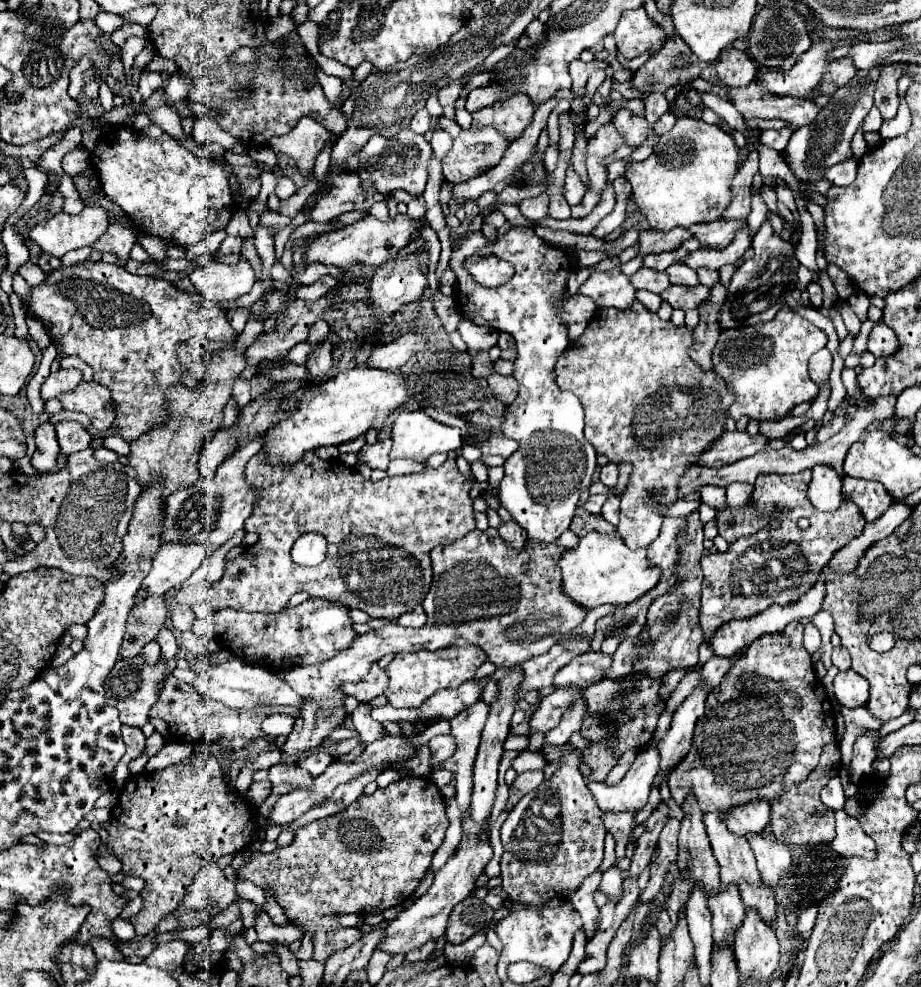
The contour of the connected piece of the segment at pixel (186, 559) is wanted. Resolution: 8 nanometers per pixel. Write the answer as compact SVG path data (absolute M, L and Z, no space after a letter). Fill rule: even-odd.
M161 545L151 559L151 569L141 581L147 597L161 597L181 585L207 559L205 545Z

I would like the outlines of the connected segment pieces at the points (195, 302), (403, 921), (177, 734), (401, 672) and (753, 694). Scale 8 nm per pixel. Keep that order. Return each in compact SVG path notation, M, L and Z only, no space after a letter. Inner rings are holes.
M77 263L77 265L71 265L71 267L61 267L53 273L47 273L45 281L37 287L31 289L31 297L29 297L29 309L33 311L33 315L43 321L49 329L49 335L51 337L57 337L61 341L61 349L65 355L77 355L81 361L85 361L91 369L93 369L93 379L105 387L109 387L109 391L113 393L111 401L115 403L115 421L111 425L111 431L115 435L119 435L121 439L125 441L133 441L137 439L141 433L145 433L145 429L151 429L153 425L159 425L161 421L165 421L165 409L163 409L163 403L165 403L165 389L173 383L183 383L183 385L189 385L193 389L197 389L197 385L201 385L201 379L207 377L207 365L203 361L203 355L205 353L213 353L213 351L219 351L225 341L231 341L235 337L235 329L229 325L229 319L227 319L227 309L225 307L219 307L219 305L213 305L211 301L205 301L201 295L189 295L189 293L181 293L177 291L171 283L163 281L163 279L153 279L153 277L137 277L137 275L131 275L125 271L125 267L119 267L119 265L113 265L113 263Z
M467 809L467 813L463 815L463 839L457 847L457 853L451 859L447 859L447 863L435 873L435 879L433 879L433 885L429 887L429 891L423 897L419 897L409 909L403 909L397 915L397 919L393 919L387 925L387 929L385 929L387 937L379 943L379 949L387 951L391 955L407 953L411 949L425 945L431 939L437 941L445 933L445 925L447 925L447 919L449 919L453 907L471 893L477 877L483 873L485 865L493 857L493 849L491 849L489 841L479 839L483 833L487 833L487 821L483 825L475 823L471 817L471 809Z
M173 675L167 677L165 689L163 689L159 701L151 709L151 717L163 719L169 725L169 737L173 741L193 743L193 741L201 741L201 739L205 741L207 739L207 741L215 741L215 743L231 746L236 749L244 749L249 743L258 739L266 739L268 741L275 739L273 735L267 734L262 730L263 721L271 713L275 713L273 707L265 707L260 703L257 703L257 707L253 711L229 709L227 705L223 705L219 701L211 701L207 697L201 697L191 685L175 679ZM251 716L253 718L252 725Z
M457 639L453 645L437 651L421 651L421 653L401 653L393 657L393 661L385 667L389 675L389 685L385 689L387 703L393 707L419 707L425 699L429 699L439 689L455 689L465 681L473 679L477 667L485 661L485 651L477 645L469 645L467 641Z
M793 621L781 635L753 641L721 685L707 695L693 749L685 757L695 763L683 771L677 765L669 775L669 789L679 807L693 793L699 807L713 803L723 815L731 805L753 797L773 799L783 789L803 783L817 767L823 747L835 739L835 709L803 647L803 625Z

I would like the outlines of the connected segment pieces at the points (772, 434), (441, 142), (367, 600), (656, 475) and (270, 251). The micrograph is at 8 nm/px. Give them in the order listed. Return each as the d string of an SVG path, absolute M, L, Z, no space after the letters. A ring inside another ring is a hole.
M783 417L781 421L761 421L759 433L767 439L783 439L791 429L801 427L807 417Z
M435 130L430 142L434 155L441 160L451 149L452 142L453 140L447 132Z
M259 451L245 467L249 487L261 489L257 503L253 505L253 513L245 521L245 529L257 531L259 541L251 547L245 547L239 557L227 561L225 573L217 583L201 583L175 591L173 599L177 603L195 605L205 601L217 609L233 607L251 613L281 613L291 595L307 591L311 597L335 601L347 609L361 609L369 617L395 621L403 613L411 611L419 603L419 597L427 595L431 587L431 549L437 545L449 545L477 527L473 501L469 497L475 477L473 473L467 477L457 469L455 455L449 455L439 469L427 469L423 473L403 477L385 477L377 483L365 481L355 467L347 467L339 459L335 459L337 463L333 465L329 459L323 461L315 453L305 453L299 465L289 467L271 467L263 461L265 453ZM305 533L321 533L329 543L327 557L317 567L301 567L291 561L291 547L295 539Z
M635 300L635 303L633 303L629 309L623 309L623 311L617 311L617 309L599 309L599 311L595 311L595 315L593 315L593 319L589 321L585 333L583 333L579 339L571 341L569 347L567 347L567 351L559 357L557 383L559 383L559 387L561 387L563 391L571 391L571 393L575 393L575 395L579 397L579 401L581 401L581 405L583 405L583 409L585 409L585 437L587 437L587 441L591 441L591 445L595 447L597 453L607 455L613 463L631 463L631 465L633 465L633 475L631 475L631 479L629 479L629 485L625 487L625 495L621 497L621 521L619 521L619 525L617 525L617 531L621 533L621 539L627 543L629 549L647 549L647 547L657 539L659 529L661 529L663 517L661 517L657 511L645 507L645 505L643 505L643 499L645 499L645 497L655 497L659 503L665 503L665 505L677 501L677 481L679 481L681 473L685 473L685 469L689 467L689 465L687 465L687 459L695 459L701 451L705 451L705 449L713 443L713 439L717 439L717 437L723 433L723 421L727 419L727 407L733 403L733 393L727 391L727 385L721 381L721 377L717 377L717 375L705 375L705 373L701 373L701 369L697 369L697 365L693 365L693 361L689 361L687 347L689 347L691 343L693 343L693 335L691 335L691 331L689 331L685 325L683 325L683 327L675 327L671 321L661 321L661 319L657 317L657 313L651 313L651 311L645 309L638 300ZM635 349L639 349L641 353L637 355ZM663 391L681 391L681 393L687 393L687 395L693 397L693 403L691 403L691 407L687 409L685 417L677 417L675 411L663 411L663 395L665 395ZM651 489L659 489L659 495L653 495Z
M257 227L255 229L255 249L259 251L259 257L263 261L263 271L261 271L259 281L273 283L269 279L269 271L271 271L277 257L275 257L275 243L273 243L273 237L267 233L267 227Z

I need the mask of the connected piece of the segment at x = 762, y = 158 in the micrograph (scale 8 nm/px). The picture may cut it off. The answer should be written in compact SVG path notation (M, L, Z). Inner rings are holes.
M760 142L757 144L756 150L759 150L759 173L763 177L779 176L786 182L792 191L817 191L822 195L827 193L827 185L830 185L828 180L824 179L814 185L803 183L803 181L799 181L793 176L782 153L775 151Z

